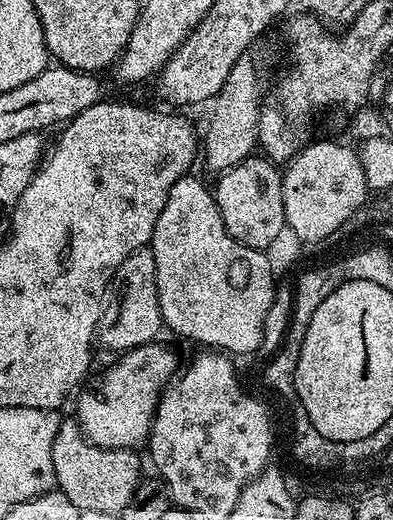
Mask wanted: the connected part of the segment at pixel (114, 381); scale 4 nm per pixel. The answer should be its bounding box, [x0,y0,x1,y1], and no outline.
[76,341,179,451]

